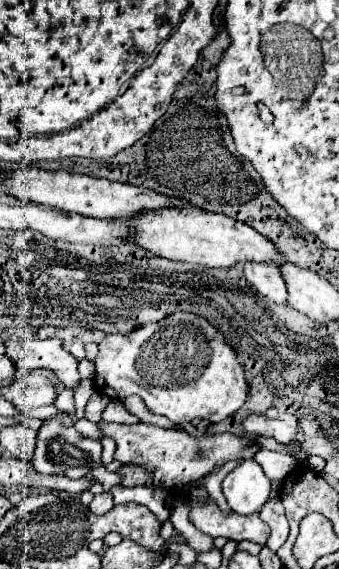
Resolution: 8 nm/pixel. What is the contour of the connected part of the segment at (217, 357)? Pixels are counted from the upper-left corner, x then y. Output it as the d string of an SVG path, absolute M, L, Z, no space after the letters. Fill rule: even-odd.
M175 312L129 334L107 334L99 342L93 384L109 398L137 394L153 414L167 416L175 424L193 418L221 422L247 398L247 382L235 350L205 318L189 312Z

